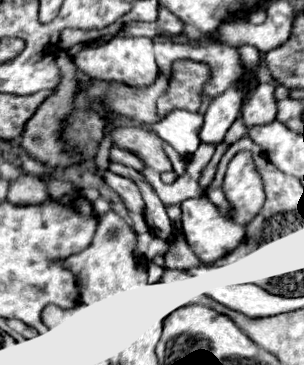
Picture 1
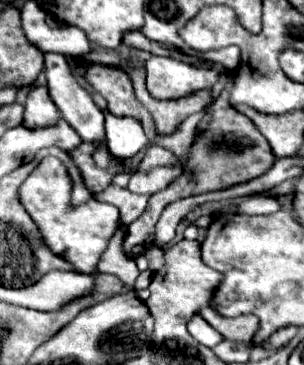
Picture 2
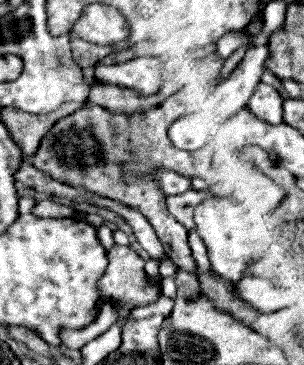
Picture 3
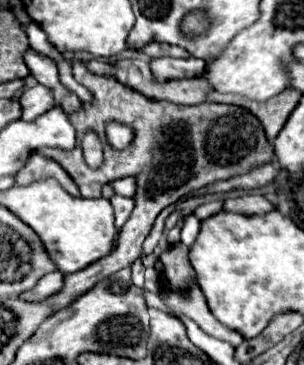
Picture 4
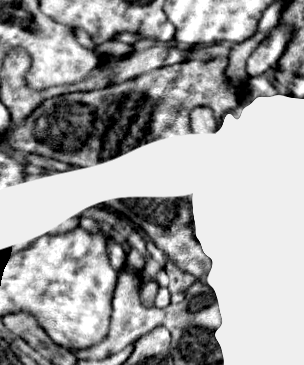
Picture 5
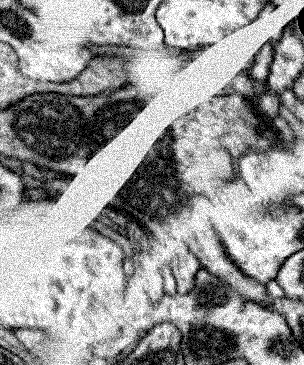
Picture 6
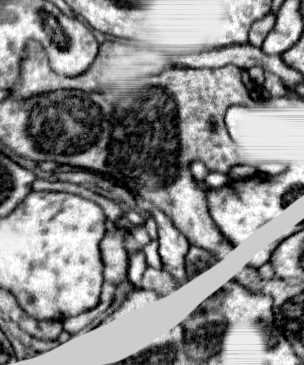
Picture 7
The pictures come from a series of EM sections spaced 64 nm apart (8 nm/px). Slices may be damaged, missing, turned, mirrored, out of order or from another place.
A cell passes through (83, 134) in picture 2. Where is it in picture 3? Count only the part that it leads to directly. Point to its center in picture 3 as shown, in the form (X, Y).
(232, 97)

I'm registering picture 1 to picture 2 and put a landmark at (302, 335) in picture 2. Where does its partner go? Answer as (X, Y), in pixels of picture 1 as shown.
(1, 322)

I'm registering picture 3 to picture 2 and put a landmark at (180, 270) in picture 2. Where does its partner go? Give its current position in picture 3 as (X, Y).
(127, 279)

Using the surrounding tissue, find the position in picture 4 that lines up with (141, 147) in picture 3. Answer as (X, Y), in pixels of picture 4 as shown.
(170, 144)

